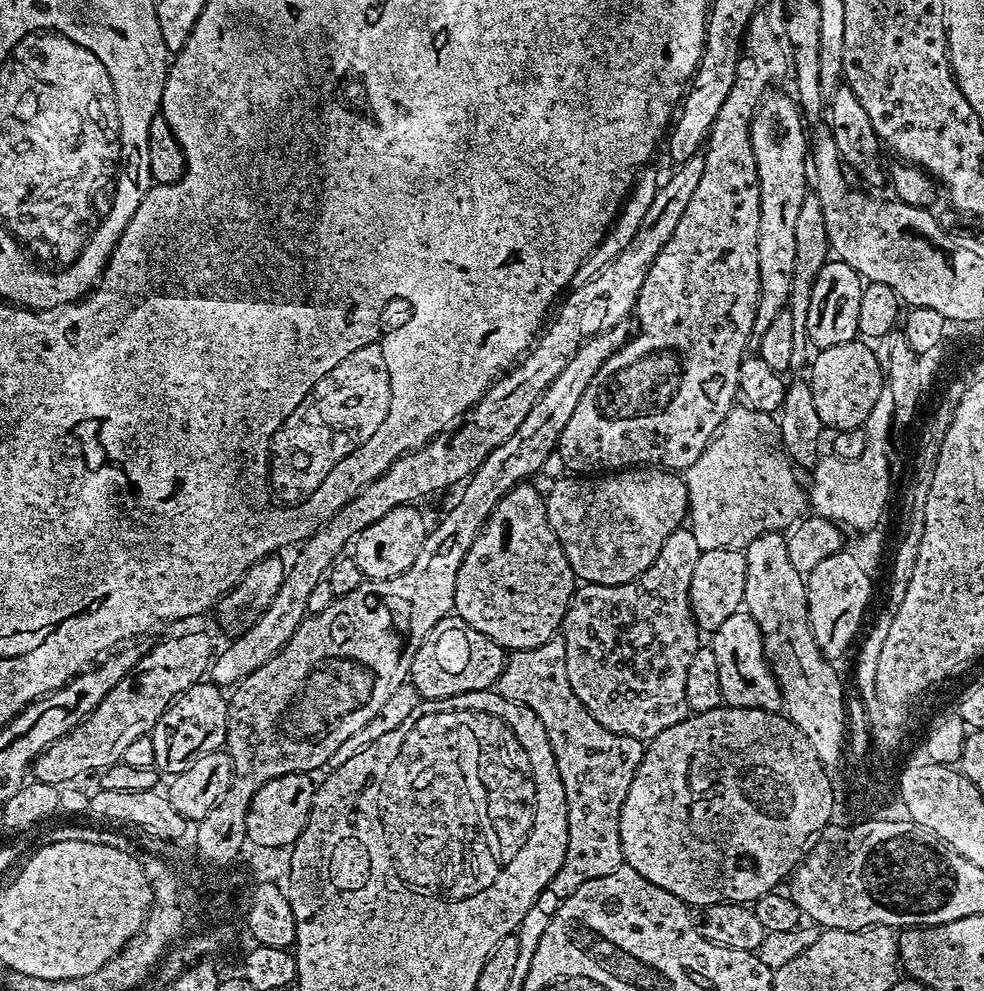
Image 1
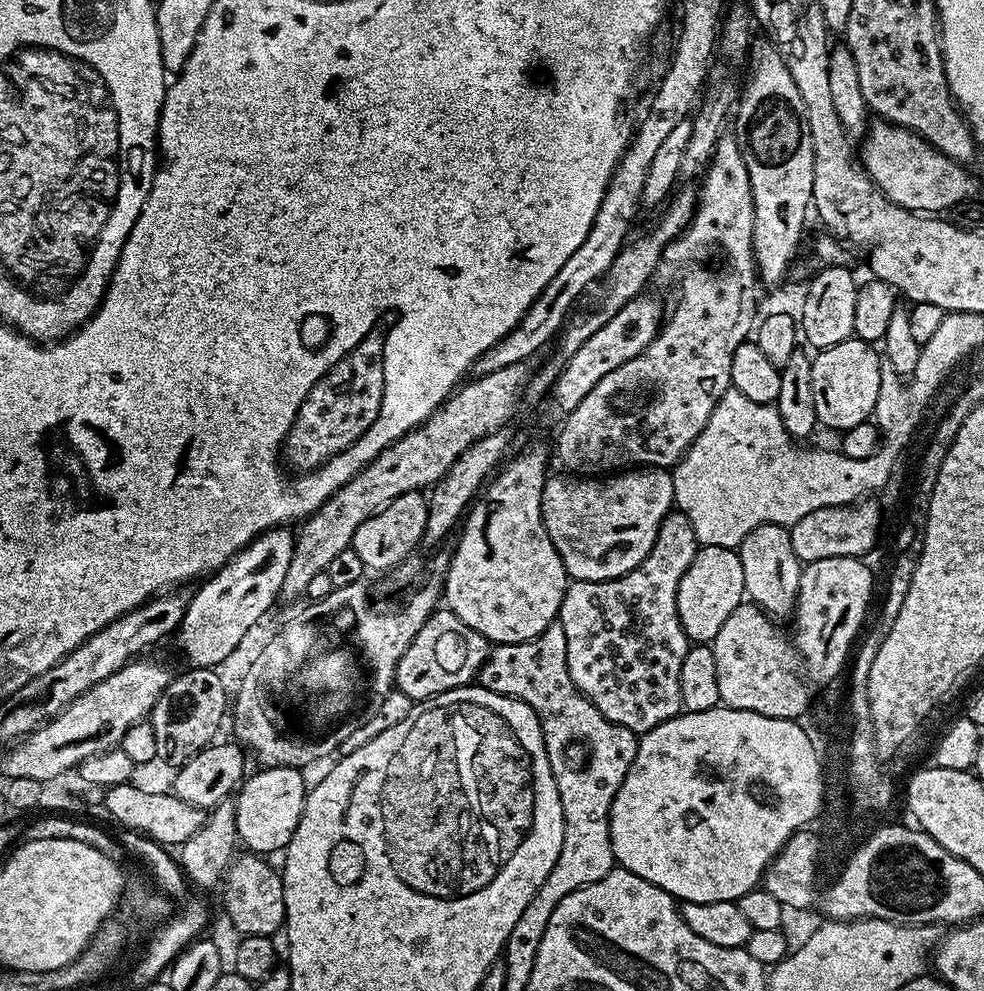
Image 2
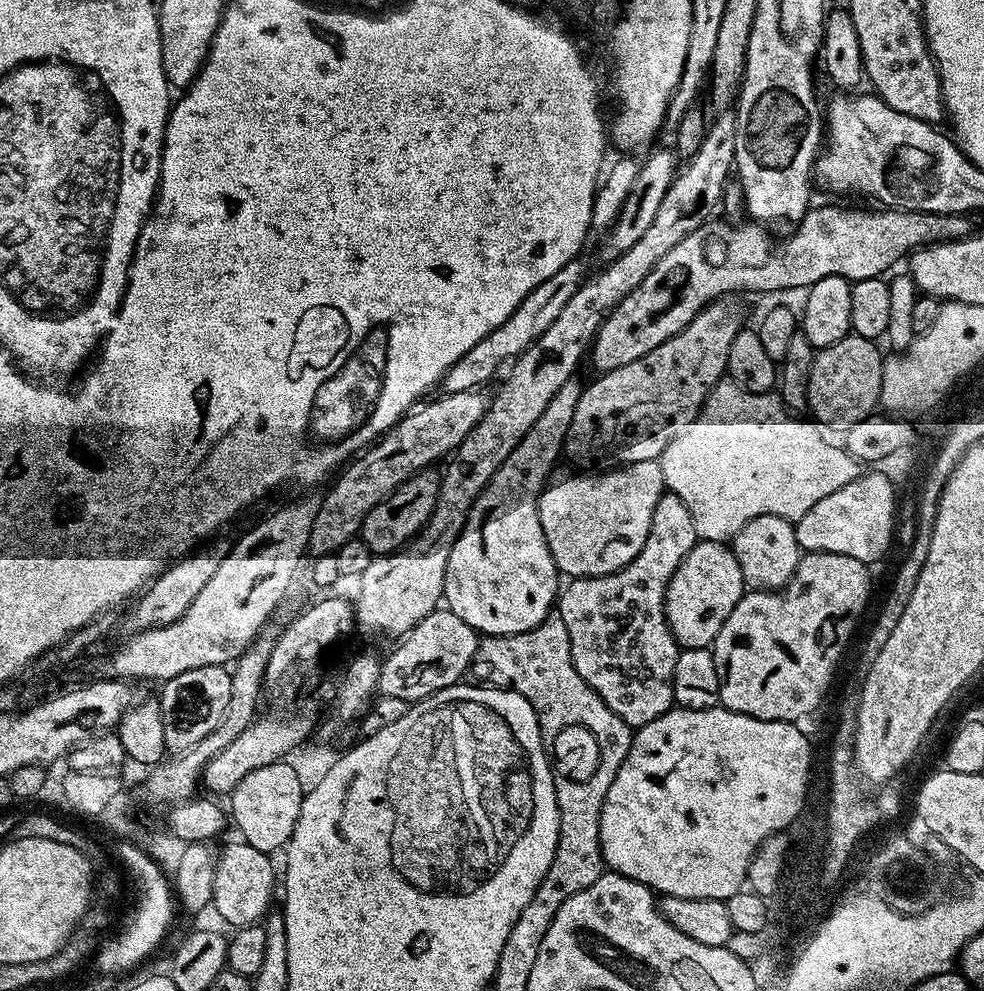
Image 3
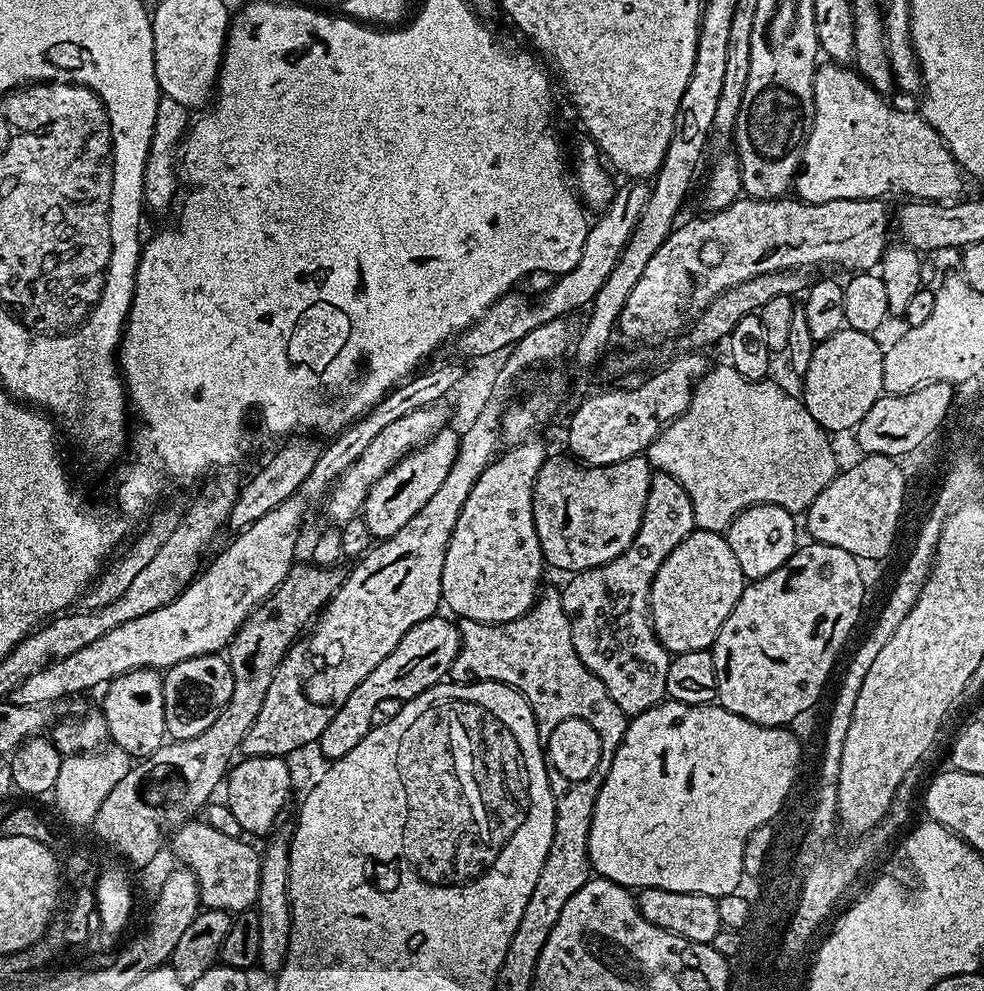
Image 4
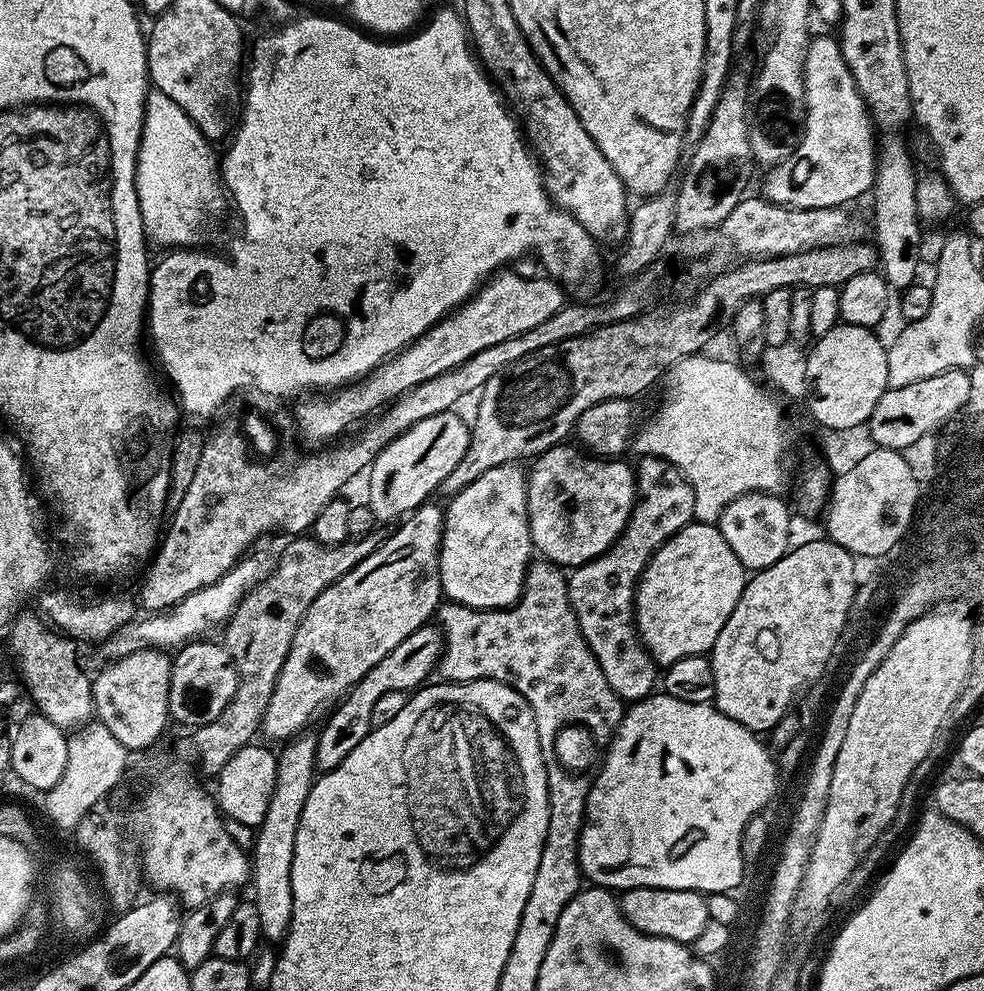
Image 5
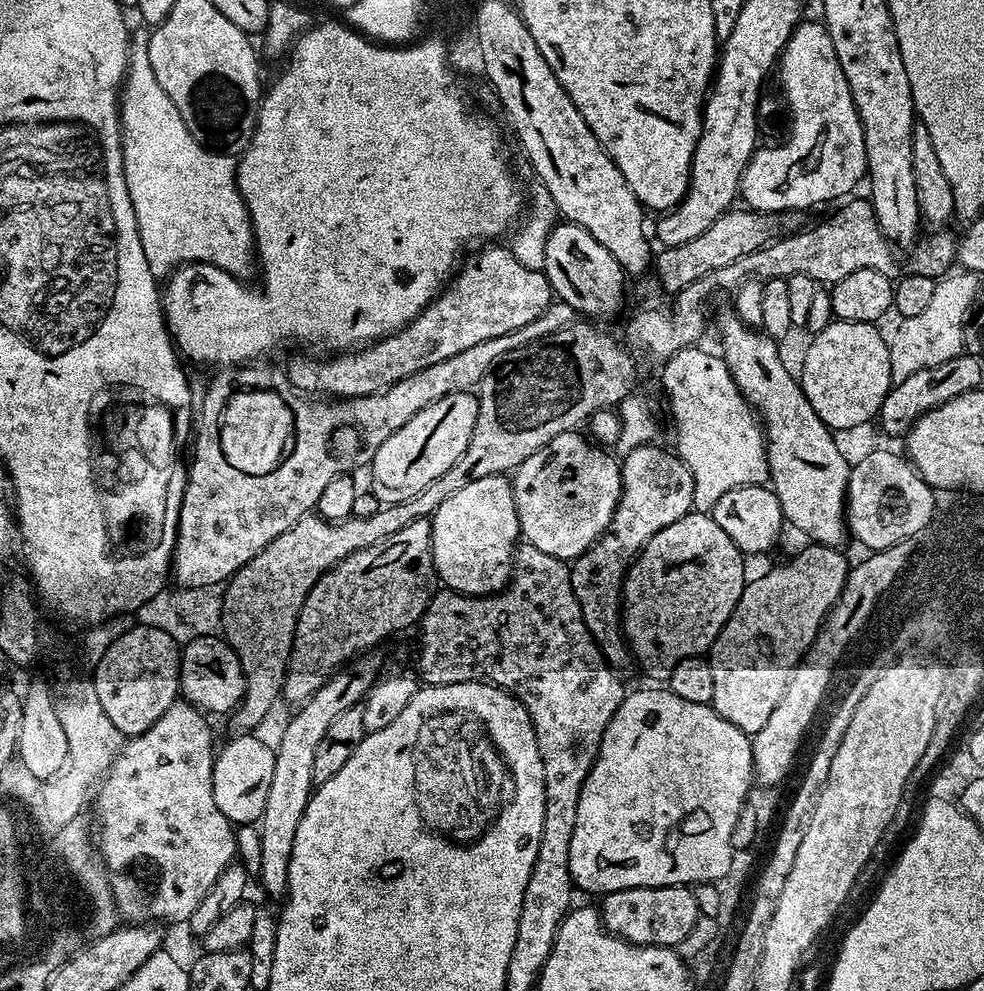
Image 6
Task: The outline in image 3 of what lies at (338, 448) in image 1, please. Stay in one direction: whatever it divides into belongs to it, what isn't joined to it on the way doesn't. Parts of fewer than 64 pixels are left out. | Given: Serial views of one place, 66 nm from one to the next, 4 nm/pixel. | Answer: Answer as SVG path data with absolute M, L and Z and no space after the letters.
M373 335L365 339L363 344L358 345L355 352L348 357L348 360L341 368L335 369L329 380L318 386L318 394L314 394L314 402L310 409L312 415L312 432L320 442L339 442L353 435L352 431L363 422L369 419L370 413L375 409L376 401L380 398L380 389L384 387L384 367L388 357L388 346L383 335Z

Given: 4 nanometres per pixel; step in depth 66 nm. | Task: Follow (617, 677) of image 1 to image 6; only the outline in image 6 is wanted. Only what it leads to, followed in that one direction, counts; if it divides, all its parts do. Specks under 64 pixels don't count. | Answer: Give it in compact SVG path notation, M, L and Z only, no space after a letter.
M649 442L627 449L623 454L624 460L619 461L620 497L614 516L605 532L570 564L570 586L574 586L574 598L578 598L578 606L582 606L586 630L590 630L604 659L617 670L623 669L623 664L630 660L622 627L624 575L644 544L658 534L658 530L693 511L694 502L694 478L675 451L667 452L656 442Z

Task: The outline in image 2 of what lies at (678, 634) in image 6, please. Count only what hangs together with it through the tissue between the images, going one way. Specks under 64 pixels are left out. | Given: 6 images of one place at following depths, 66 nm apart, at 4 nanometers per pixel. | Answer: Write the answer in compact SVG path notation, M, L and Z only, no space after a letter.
M703 545L697 551L694 562L682 574L682 582L678 582L678 618L682 622L682 630L692 642L710 642L722 630L722 622L734 614L736 607L745 603L744 579L742 578L742 562L740 553L735 548L723 548L722 546Z

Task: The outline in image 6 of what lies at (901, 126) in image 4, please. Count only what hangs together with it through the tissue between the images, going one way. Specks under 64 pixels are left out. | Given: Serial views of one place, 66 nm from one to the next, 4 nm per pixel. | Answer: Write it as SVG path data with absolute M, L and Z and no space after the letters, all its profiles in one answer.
M801 22L797 24L792 36L788 39L788 45L780 53L778 59L778 72L780 68L780 84L784 87L784 100L788 103L788 112L792 115L792 129L788 132L788 137L781 144L776 144L773 148L757 147L752 153L752 161L746 166L746 170L740 179L740 190L738 193L741 201L745 200L747 207L753 212L767 212L769 214L788 214L792 208L812 208L815 204L824 204L827 200L836 200L839 196L847 197L852 187L856 183L865 179L868 163L866 162L866 146L864 145L864 135L862 134L862 122L858 118L858 110L854 106L854 98L850 94L850 86L846 82L846 74L842 74L842 66L838 62L838 54L834 54L834 42L830 42L830 34L823 23L807 24Z

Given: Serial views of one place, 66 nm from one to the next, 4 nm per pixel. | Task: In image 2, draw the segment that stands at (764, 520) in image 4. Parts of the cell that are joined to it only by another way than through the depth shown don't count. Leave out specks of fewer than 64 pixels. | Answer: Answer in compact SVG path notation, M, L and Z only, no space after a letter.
M763 524L740 543L738 549L742 562L742 578L747 599L761 608L773 621L781 622L796 610L796 595L800 585L802 563L794 554L791 534L783 524Z

